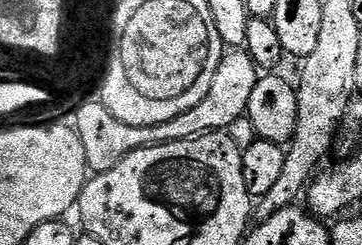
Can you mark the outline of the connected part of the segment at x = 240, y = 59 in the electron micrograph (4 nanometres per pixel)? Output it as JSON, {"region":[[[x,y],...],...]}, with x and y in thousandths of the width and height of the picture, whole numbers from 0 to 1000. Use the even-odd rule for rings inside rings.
{"region":[[[633,200],[610,233],[605,290],[594,290],[594,327],[583,335],[583,371],[528,453],[472,486],[461,502],[439,502],[417,518],[362,518],[362,502],[329,502],[307,453],[268,404],[235,404],[224,433],[210,433],[213,465],[196,490],[199,522],[218,551],[218,584],[229,584],[229,633],[249,710],[307,698],[362,616],[414,608],[420,592],[459,592],[467,576],[514,576],[550,559],[558,543],[641,531],[649,486],[680,473],[693,420],[693,384],[704,371],[704,339],[715,310],[710,261],[674,200]]]}

